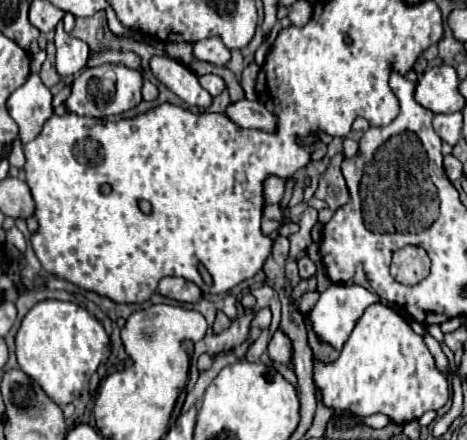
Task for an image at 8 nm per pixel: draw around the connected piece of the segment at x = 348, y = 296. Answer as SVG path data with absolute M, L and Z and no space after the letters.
M344 283L344 285L330 285L318 299L316 307L306 315L306 319L312 325L312 331L322 343L332 345L334 349L342 349L346 339L350 337L356 321L362 317L368 305L380 303L380 297L376 293L370 293L368 289L354 285L354 283Z

